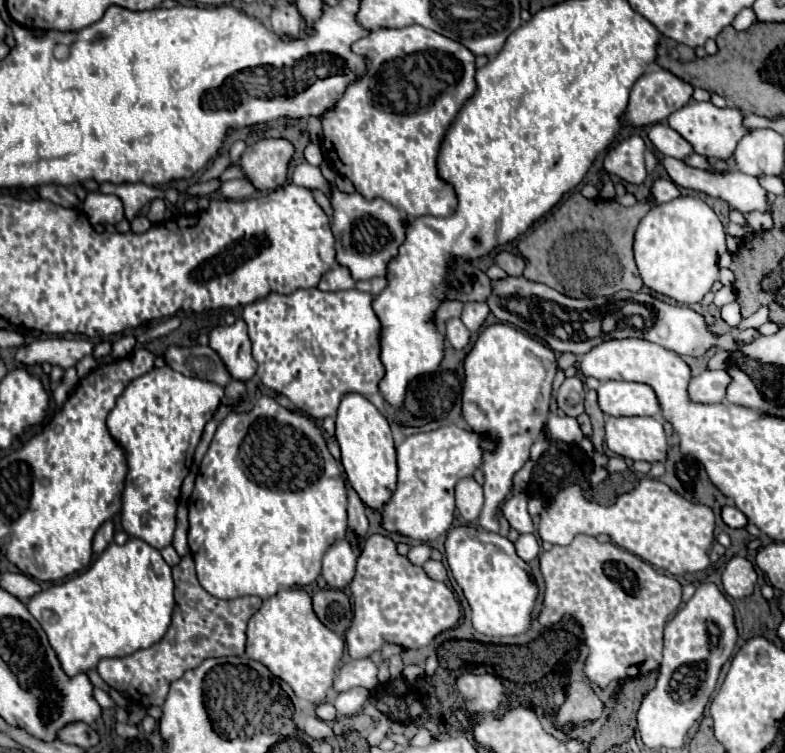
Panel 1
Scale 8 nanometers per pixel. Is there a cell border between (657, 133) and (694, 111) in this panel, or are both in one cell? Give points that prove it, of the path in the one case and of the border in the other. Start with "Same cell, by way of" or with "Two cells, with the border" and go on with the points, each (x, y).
Two cells, with the border (666, 123), (672, 129), (675, 129), (682, 137), (684, 137), (686, 141), (689, 141), (693, 145), (695, 152)

